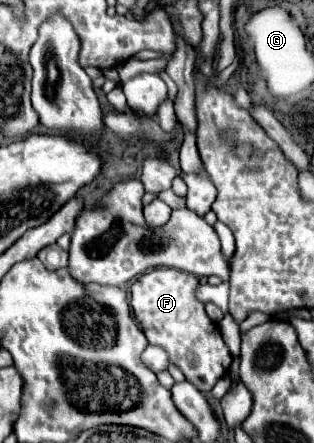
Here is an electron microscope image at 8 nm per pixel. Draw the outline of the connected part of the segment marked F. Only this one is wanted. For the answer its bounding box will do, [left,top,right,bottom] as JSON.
[131,268,233,392]

